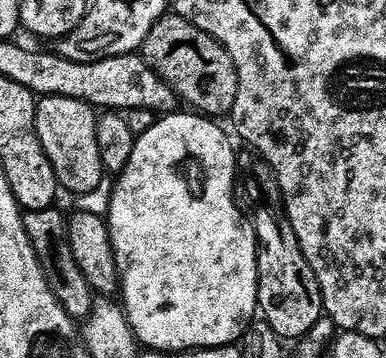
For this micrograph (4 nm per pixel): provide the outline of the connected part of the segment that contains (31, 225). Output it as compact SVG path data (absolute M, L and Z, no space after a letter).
M53 205L46 209L24 211L24 224L26 233L36 250L36 256L40 258L40 264L44 266L44 270L48 274L48 284L52 292L73 319L82 321L92 308L94 292L92 286L86 281L82 269L78 269L78 261L74 259L74 252L70 249L68 215L60 212L58 208L59 206Z

